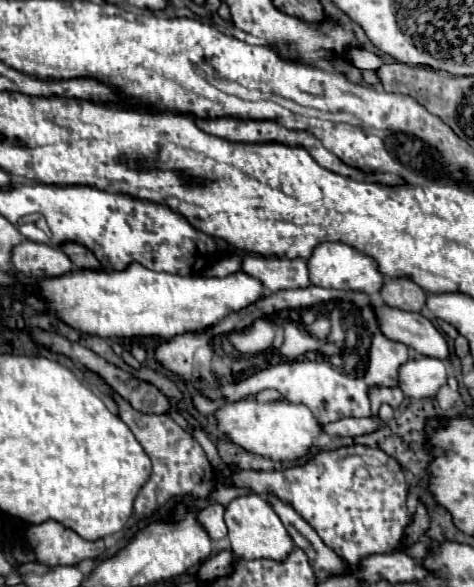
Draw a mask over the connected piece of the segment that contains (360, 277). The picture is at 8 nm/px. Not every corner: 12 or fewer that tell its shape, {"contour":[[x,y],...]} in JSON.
{"contour":[[343,243],[317,245],[311,283],[371,295],[377,263]]}

